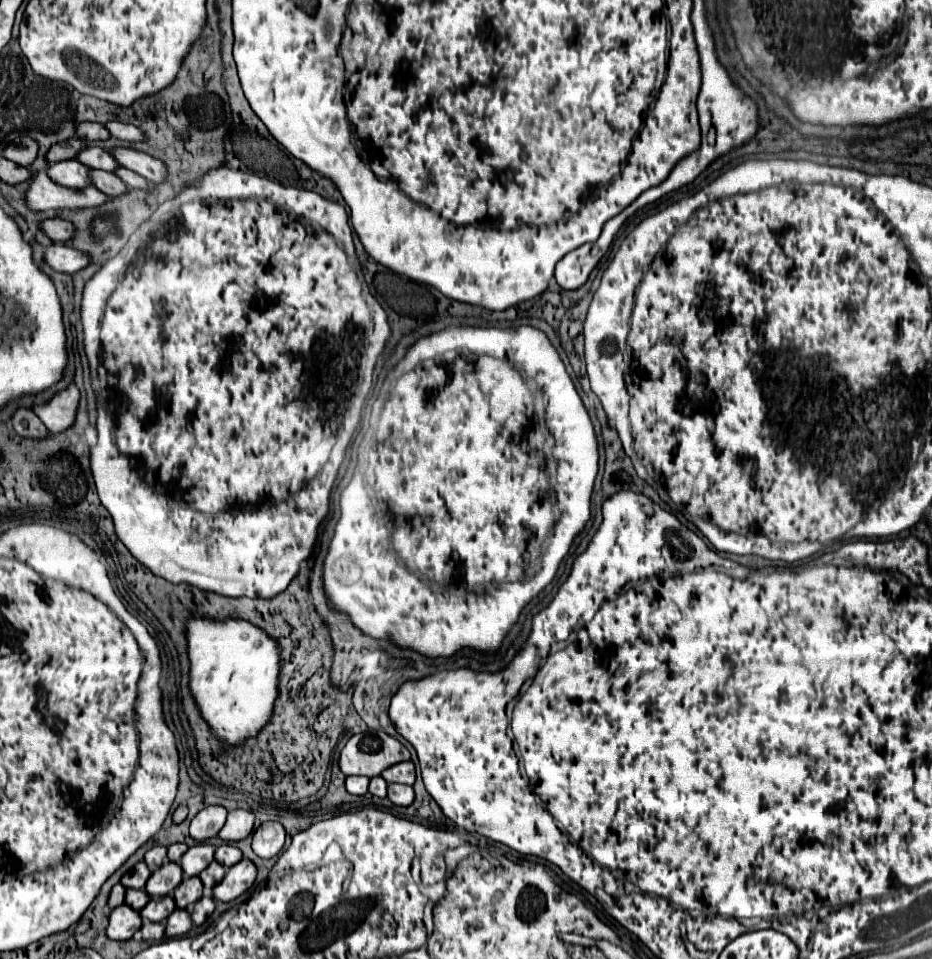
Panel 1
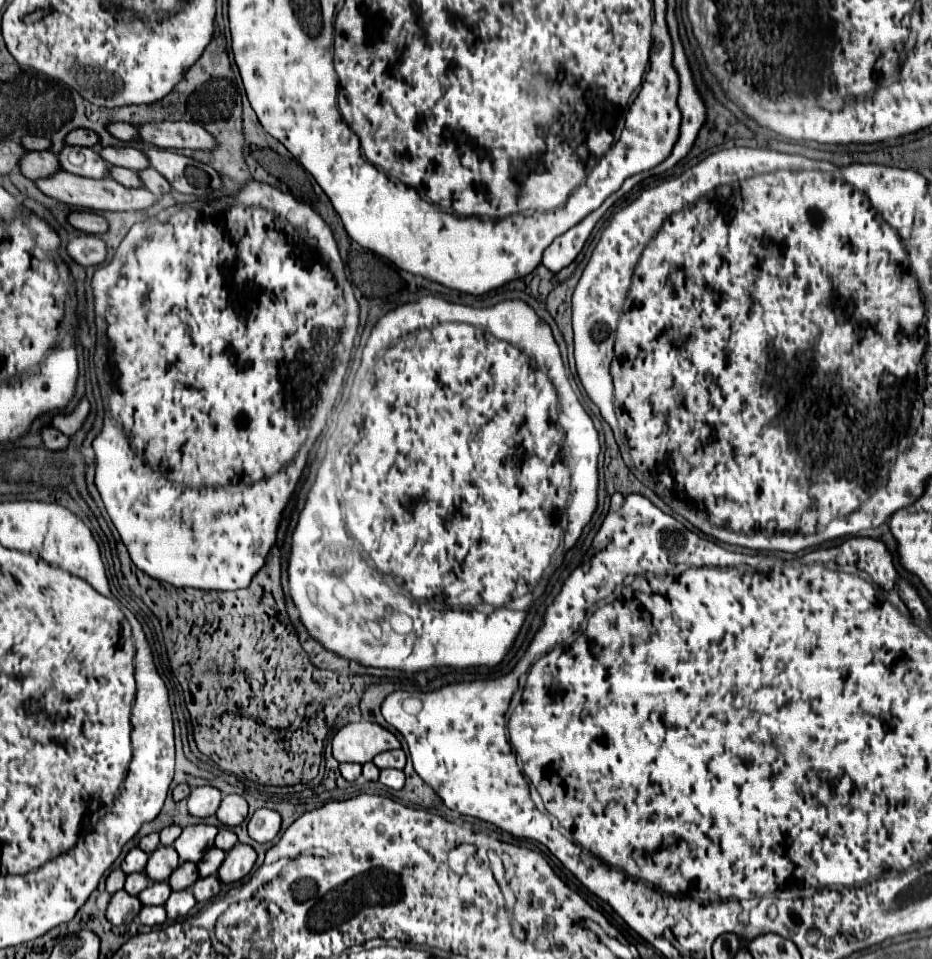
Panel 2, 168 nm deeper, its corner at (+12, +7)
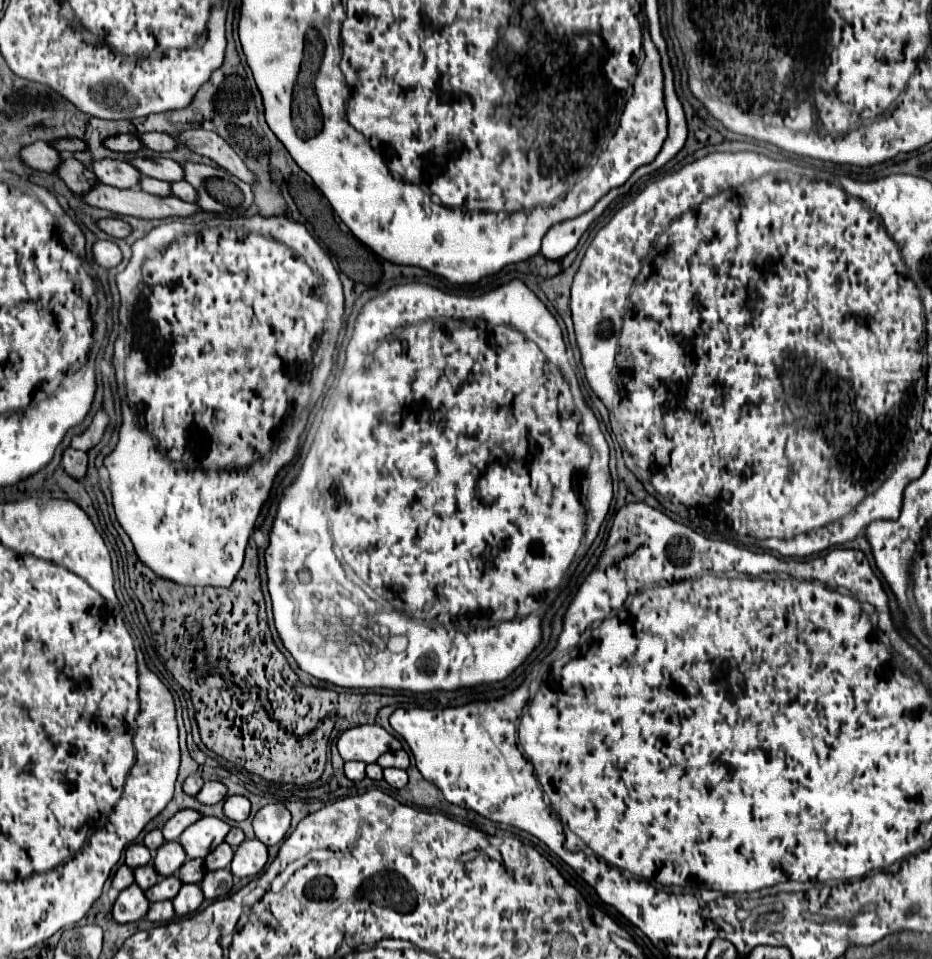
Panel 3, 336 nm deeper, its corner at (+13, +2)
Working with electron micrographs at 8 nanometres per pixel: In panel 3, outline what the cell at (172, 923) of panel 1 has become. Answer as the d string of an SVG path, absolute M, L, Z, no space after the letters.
M184 884L180 892L176 894L176 898L172 900L176 916L186 916L186 914L196 912L202 902L204 902L204 896L198 884Z

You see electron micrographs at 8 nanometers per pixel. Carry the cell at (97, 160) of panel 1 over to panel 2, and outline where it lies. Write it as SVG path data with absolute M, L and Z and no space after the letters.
M103 147L99 153L105 161L117 167L127 167L133 171L149 167L149 157L145 157L145 153L135 147Z

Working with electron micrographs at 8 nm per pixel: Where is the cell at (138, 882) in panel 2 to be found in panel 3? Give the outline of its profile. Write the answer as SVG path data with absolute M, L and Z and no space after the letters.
M148 864L148 866L136 868L136 870L134 870L134 878L136 878L136 884L138 884L142 890L148 890L148 888L152 888L152 886L156 884L158 874L156 874L154 866Z

